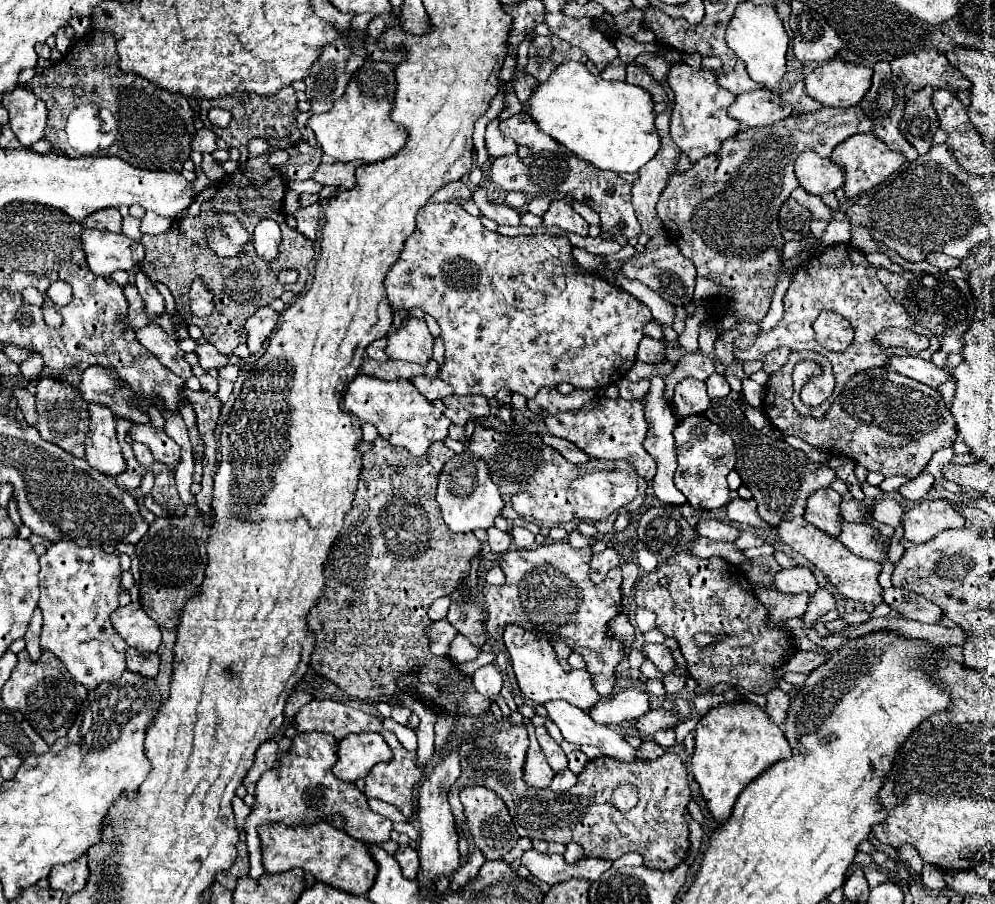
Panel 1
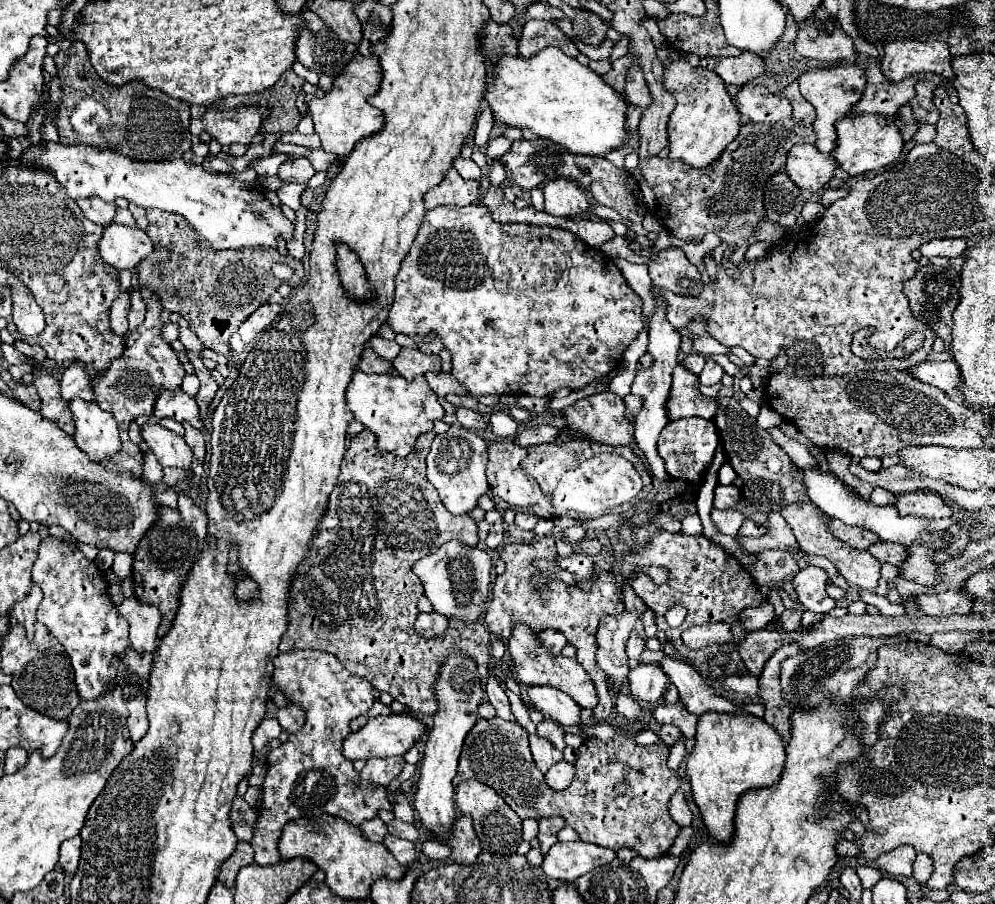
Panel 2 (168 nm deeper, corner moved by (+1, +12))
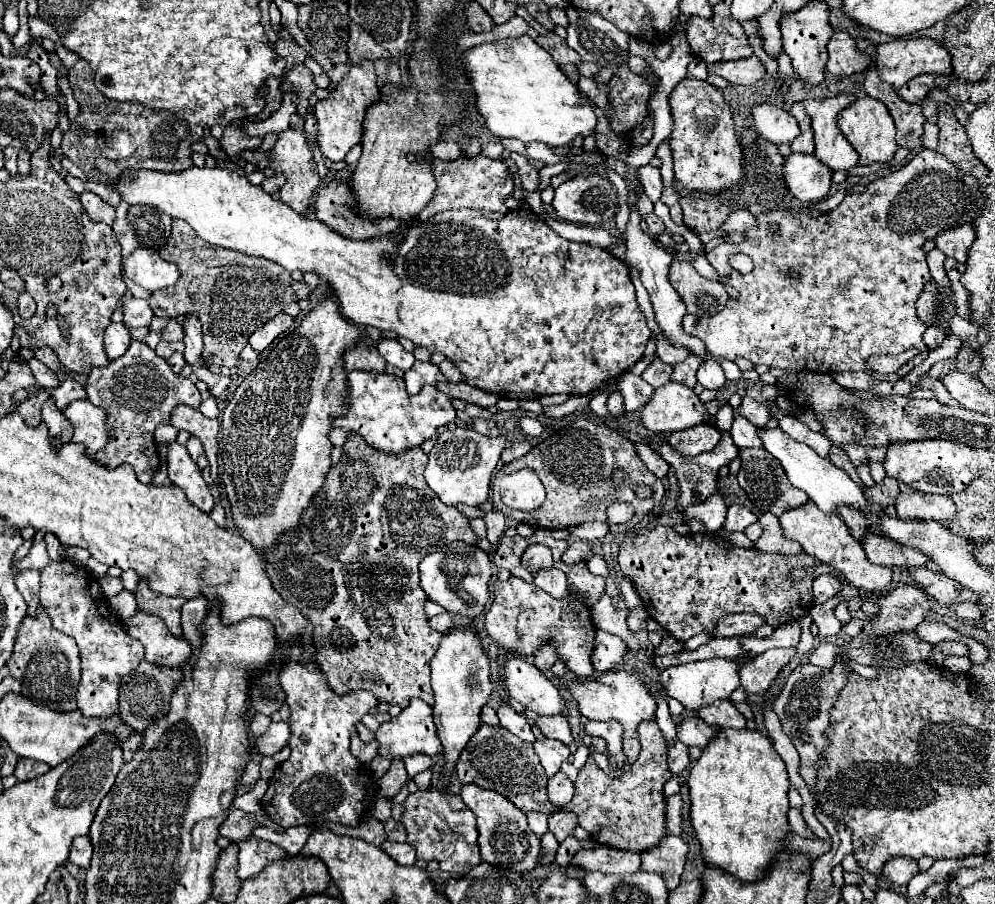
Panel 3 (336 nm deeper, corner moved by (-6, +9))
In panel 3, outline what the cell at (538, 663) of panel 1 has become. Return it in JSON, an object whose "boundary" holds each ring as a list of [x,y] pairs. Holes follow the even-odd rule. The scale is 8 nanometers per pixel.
{"boundary":[[[609,671],[602,675],[602,681],[601,679],[591,679],[591,681],[583,681],[583,683],[571,681],[569,683],[569,689],[571,689],[573,699],[577,699],[577,703],[579,703],[579,713],[583,717],[587,717],[591,721],[609,721],[609,719],[615,719],[615,721],[619,721],[623,725],[622,747],[623,751],[625,751],[626,760],[622,766],[611,765],[612,762],[610,760],[610,769],[613,772],[625,772],[633,765],[633,761],[637,761],[637,755],[641,751],[639,737],[637,737],[637,725],[641,721],[655,721],[655,697],[651,695],[647,683],[637,673],[629,673],[629,671]]]}

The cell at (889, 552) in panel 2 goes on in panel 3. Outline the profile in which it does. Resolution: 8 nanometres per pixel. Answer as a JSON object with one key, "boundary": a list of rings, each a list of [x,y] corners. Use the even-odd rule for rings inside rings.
{"boundary":[[[917,567],[917,569],[909,569],[909,577],[927,593],[931,595],[935,601],[951,607],[957,605],[961,601],[969,601],[969,603],[977,603],[977,595],[959,585],[957,581],[945,577],[943,573],[933,573],[927,567]]]}

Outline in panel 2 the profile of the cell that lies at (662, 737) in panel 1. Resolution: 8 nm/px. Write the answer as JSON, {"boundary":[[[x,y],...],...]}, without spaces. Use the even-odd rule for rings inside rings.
{"boundary":[[[666,724],[666,726],[662,726],[662,728],[660,728],[658,736],[660,736],[660,740],[662,740],[666,746],[672,746],[672,744],[678,740],[678,736],[680,736],[680,730],[678,730],[676,726],[670,726],[670,724]]]}

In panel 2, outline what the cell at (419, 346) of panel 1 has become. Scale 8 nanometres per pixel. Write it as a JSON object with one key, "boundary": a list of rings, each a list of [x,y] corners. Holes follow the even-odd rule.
{"boundary":[[[402,348],[398,358],[392,360],[392,366],[400,372],[400,376],[404,376],[410,382],[414,376],[424,374],[428,370],[438,372],[440,370],[440,356],[438,354],[424,354],[422,350]]]}

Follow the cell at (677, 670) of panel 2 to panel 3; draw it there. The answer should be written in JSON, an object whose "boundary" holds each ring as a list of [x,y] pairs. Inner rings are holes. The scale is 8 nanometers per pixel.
{"boundary":[[[727,699],[715,701],[707,707],[701,707],[697,713],[705,723],[715,727],[733,727],[733,729],[745,729],[747,719],[735,709],[735,705]]]}

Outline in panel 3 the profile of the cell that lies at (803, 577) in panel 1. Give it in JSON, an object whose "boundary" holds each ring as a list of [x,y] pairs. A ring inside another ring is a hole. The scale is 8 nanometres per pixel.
{"boundary":[[[819,575],[813,583],[813,597],[815,603],[825,603],[827,599],[831,599],[833,595],[837,595],[841,591],[841,583],[839,579],[835,579],[833,575]]]}

